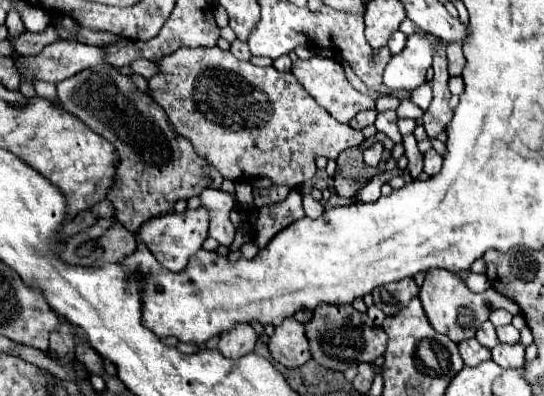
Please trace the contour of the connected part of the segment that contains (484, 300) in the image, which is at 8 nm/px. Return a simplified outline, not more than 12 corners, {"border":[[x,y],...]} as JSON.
{"border":[[434,268],[420,288],[432,328],[454,344],[474,338],[490,312],[520,314],[494,288],[474,294]]}

